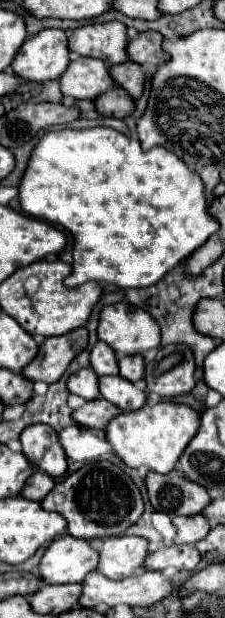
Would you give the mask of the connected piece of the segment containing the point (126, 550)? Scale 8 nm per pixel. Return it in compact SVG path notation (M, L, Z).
M111 537L99 547L97 571L109 579L127 579L147 557L147 541L141 537Z

